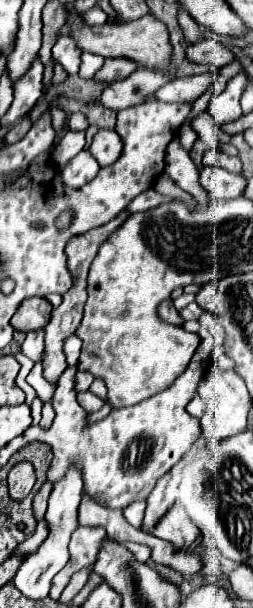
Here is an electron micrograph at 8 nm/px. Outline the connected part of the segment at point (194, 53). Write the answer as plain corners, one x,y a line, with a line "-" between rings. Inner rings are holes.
203,40
199,44
189,44
185,56
195,64
209,64
213,68
223,68
237,60
237,56
217,40

